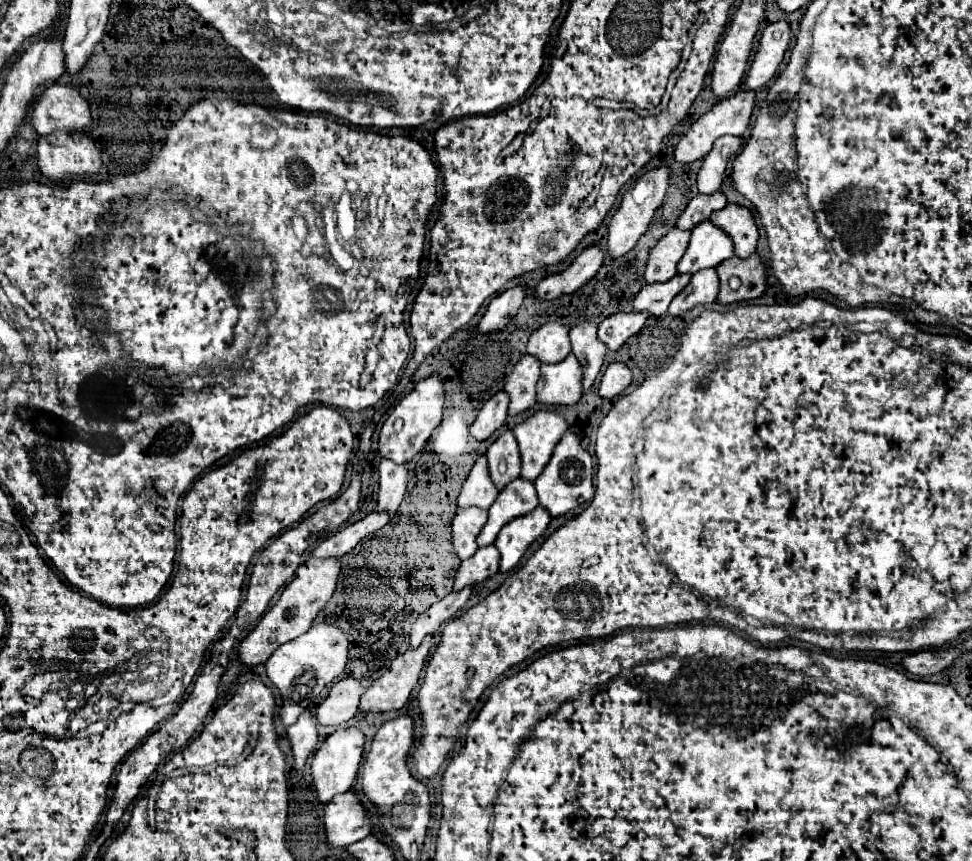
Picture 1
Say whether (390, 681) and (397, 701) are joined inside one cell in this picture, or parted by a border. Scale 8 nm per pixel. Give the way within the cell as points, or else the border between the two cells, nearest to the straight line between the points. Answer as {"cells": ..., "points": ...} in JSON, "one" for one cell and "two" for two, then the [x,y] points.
{"cells":"one","points":[[400,688]]}

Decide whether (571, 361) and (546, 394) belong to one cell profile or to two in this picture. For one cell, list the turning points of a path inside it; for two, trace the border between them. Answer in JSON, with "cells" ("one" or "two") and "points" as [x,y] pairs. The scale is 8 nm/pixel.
{"cells":"one","points":[[561,378]]}

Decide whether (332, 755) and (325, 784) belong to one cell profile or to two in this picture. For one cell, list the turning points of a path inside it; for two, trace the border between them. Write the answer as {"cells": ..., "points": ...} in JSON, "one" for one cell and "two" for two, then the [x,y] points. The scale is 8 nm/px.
{"cells":"one","points":[[320,769]]}

